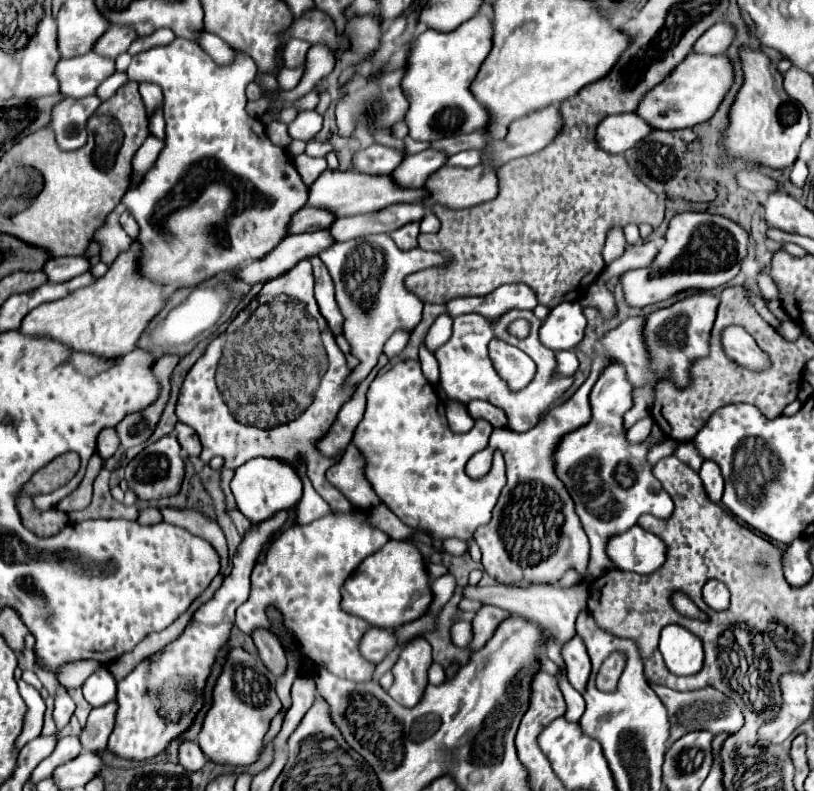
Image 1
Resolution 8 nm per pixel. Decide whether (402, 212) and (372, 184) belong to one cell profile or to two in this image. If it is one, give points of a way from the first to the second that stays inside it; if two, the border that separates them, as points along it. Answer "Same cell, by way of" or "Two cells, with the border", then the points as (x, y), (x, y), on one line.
Two cells, with the border (335, 218), (342, 218), (364, 213), (373, 213), (376, 211), (381, 211), (382, 209), (384, 209), (384, 207), (389, 207), (396, 203), (420, 202)

